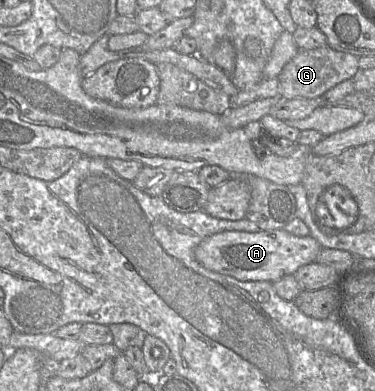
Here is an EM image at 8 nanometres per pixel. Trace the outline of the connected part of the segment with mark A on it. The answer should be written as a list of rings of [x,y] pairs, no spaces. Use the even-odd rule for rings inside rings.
[[[283,228],[260,230],[255,233],[246,231],[223,231],[204,239],[194,250],[196,260],[206,269],[231,276],[241,281],[275,282],[286,275],[291,275],[300,267],[315,262],[322,246],[312,236],[295,236]]]

